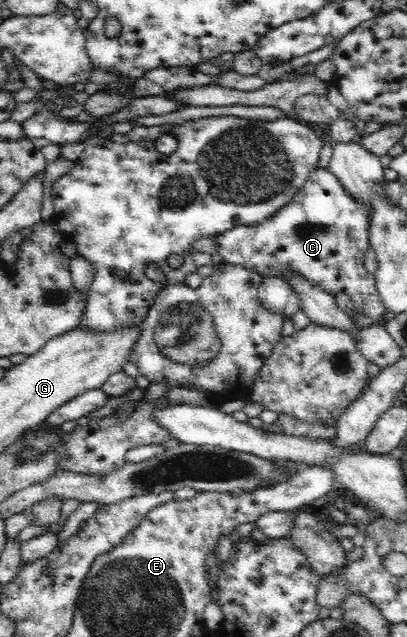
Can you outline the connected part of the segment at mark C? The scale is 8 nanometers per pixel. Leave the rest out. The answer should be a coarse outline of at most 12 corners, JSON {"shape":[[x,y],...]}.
{"shape":[[318,166],[255,227],[212,239],[224,263],[293,270],[381,320],[363,267],[371,204]]}

